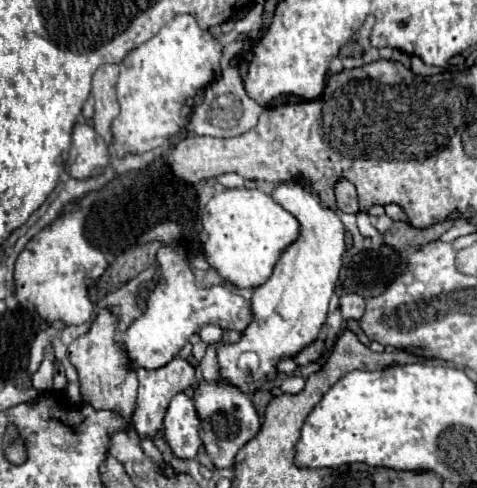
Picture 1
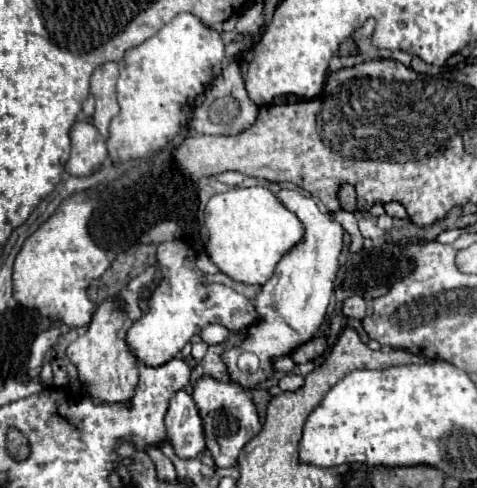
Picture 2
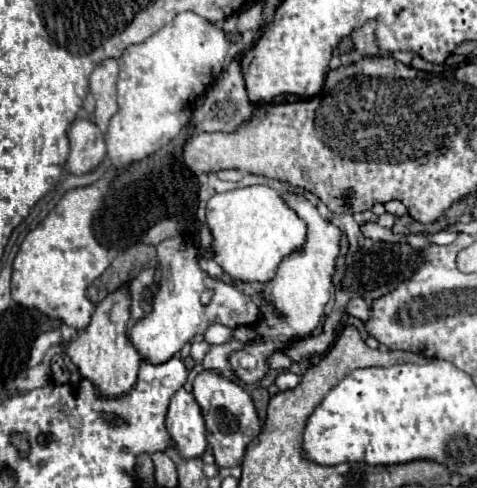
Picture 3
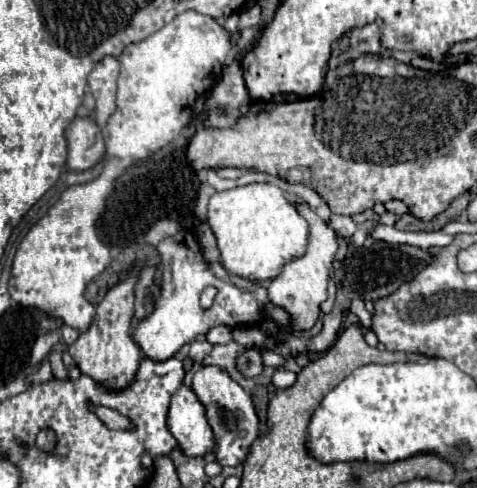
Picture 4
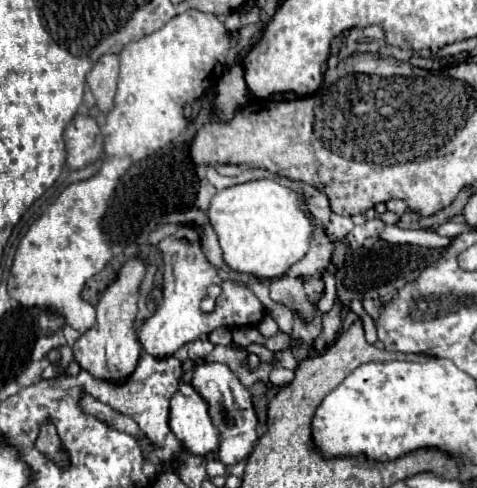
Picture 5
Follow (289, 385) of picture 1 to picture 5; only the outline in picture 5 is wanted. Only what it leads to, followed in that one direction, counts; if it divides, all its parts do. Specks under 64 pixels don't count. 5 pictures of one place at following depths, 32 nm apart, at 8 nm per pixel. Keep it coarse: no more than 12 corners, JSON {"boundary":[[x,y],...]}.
{"boundary":[[274,364],[270,382],[274,386],[288,384],[294,376],[292,370]]}

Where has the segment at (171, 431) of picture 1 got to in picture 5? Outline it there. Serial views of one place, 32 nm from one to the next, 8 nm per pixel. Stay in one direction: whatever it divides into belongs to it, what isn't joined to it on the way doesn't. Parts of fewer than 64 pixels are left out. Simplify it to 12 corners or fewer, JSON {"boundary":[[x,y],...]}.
{"boundary":[[180,382],[170,428],[192,454],[220,446],[206,400]]}

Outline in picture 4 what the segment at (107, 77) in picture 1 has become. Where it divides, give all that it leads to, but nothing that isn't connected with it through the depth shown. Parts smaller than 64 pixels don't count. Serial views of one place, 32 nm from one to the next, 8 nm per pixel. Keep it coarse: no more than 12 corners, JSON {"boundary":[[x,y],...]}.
{"boundary":[[104,56],[88,74],[96,124],[116,110],[118,68]]}

